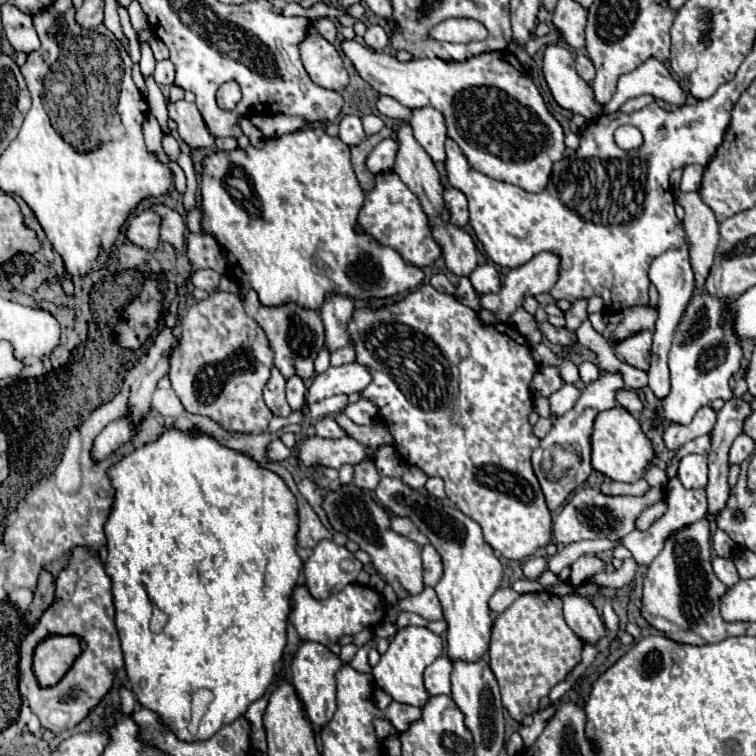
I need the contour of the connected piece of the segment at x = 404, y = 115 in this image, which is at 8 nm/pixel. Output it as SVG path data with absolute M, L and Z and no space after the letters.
M380 97L376 107L386 117L392 117L392 119L398 119L398 121L406 121L406 123L412 119L412 111L408 107L404 107L404 105L400 105L392 97Z

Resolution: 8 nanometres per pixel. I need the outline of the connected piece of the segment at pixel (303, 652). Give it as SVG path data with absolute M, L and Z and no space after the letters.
M302 643L296 651L296 655L294 655L292 665L290 665L292 685L296 689L298 699L302 701L304 715L306 715L308 723L312 725L314 735L318 735L324 729L324 725L332 719L332 715L336 711L336 681L334 681L334 675L340 667L342 667L340 659L336 655L332 655L328 651L328 647L324 647L320 643Z

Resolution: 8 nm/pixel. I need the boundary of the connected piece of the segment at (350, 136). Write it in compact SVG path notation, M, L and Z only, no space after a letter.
M356 115L342 117L342 121L340 121L340 139L348 147L356 147L366 139L366 133L364 133L360 117L356 117Z

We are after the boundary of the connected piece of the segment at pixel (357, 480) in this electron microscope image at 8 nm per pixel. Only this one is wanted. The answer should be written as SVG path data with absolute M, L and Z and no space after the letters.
M360 463L360 467L354 469L354 485L360 489L374 491L378 481L380 481L380 475L372 467L372 463Z

